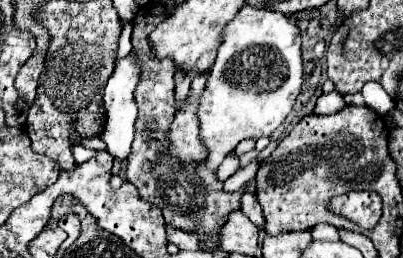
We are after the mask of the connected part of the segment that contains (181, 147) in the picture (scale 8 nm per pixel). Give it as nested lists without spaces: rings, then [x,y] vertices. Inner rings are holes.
[[[187,98],[175,114],[173,126],[169,130],[171,154],[179,156],[181,162],[201,162],[207,158],[207,148],[199,136],[199,100]]]

